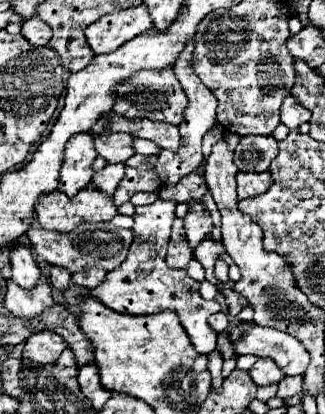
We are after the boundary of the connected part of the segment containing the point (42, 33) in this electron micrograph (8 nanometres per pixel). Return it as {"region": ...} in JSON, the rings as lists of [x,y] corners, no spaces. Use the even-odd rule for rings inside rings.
{"region":[[[30,19],[30,23],[22,23],[22,35],[34,45],[48,45],[52,29],[42,19]]]}

